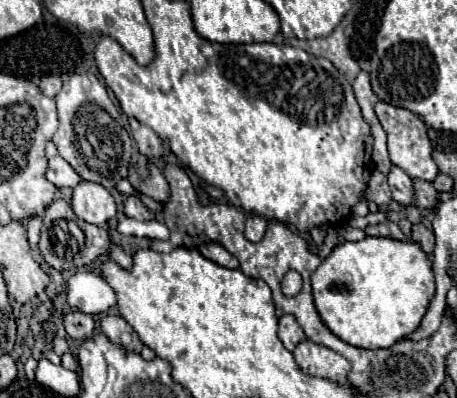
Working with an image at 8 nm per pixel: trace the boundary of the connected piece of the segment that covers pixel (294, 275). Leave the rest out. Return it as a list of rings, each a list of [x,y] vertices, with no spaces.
[[[288,272],[282,280],[282,292],[284,294],[298,294],[302,288],[302,278],[298,272]]]

